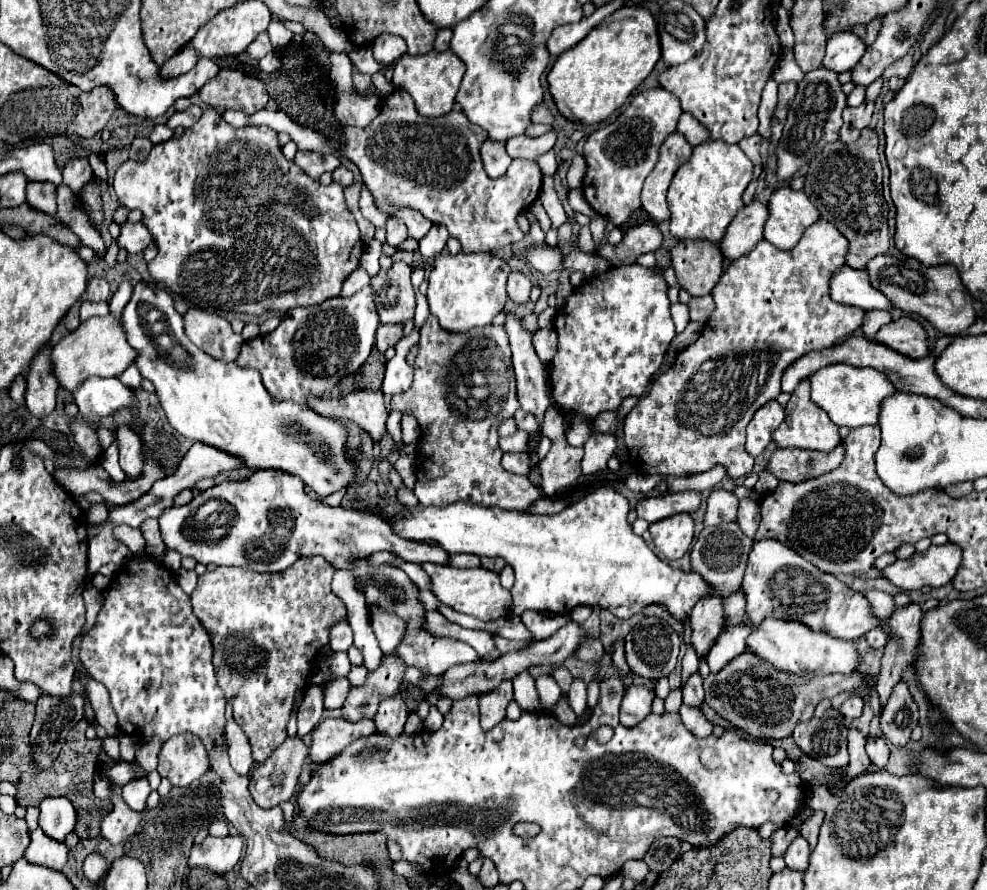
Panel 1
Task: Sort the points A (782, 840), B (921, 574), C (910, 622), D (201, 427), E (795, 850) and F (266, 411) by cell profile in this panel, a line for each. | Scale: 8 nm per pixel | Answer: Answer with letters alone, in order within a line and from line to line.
A
B
C
D F
E

